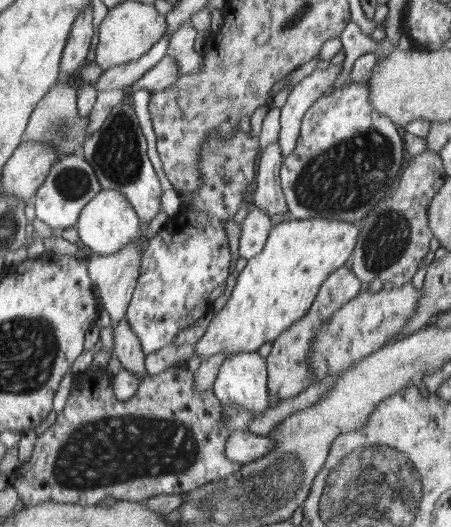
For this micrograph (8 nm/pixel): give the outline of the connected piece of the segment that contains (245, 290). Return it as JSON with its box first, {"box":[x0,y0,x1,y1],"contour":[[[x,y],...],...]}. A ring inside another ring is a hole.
{"box":[194,218,361,362],"contour":[[[289,218],[276,225],[270,225],[270,228],[264,248],[250,258],[244,269],[236,275],[236,284],[226,304],[216,316],[212,316],[206,332],[197,341],[194,355],[200,355],[202,362],[218,353],[229,358],[240,353],[256,352],[264,343],[278,339],[296,321],[302,320],[315,303],[315,297],[324,280],[342,267],[353,254],[361,230],[359,223],[324,218]]]}

